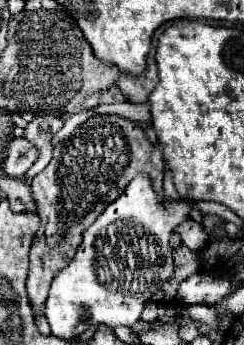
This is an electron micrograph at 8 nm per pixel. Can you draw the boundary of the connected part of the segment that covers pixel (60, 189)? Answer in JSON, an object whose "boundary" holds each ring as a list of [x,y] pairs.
{"boundary":[[[118,115],[90,117],[86,123],[76,127],[70,137],[54,147],[48,167],[30,181],[40,217],[40,227],[30,247],[30,269],[26,279],[26,291],[34,315],[44,315],[44,301],[48,297],[50,283],[76,255],[82,233],[142,171],[152,175],[152,183],[162,195],[160,147],[148,141],[138,123]]]}

